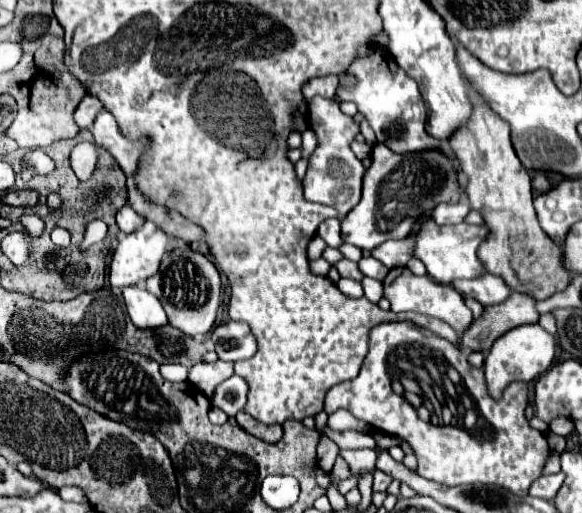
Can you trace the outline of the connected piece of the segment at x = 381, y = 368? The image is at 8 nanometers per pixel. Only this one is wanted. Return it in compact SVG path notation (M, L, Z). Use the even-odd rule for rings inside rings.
M412 321L378 323L368 333L368 355L356 379L334 385L324 403L324 411L330 415L338 409L350 411L356 419L368 425L396 435L406 441L418 457L418 473L426 479L440 481L444 485L468 485L484 483L498 485L512 491L518 497L528 495L528 487L542 475L550 447L544 433L532 429L524 417L528 405L528 385L522 381L510 383L500 399L492 399L486 391L484 371L472 367L466 357L446 339L432 331L414 325ZM396 357L424 359L426 369L436 385L440 409L432 411L430 421L422 421L416 409L392 391L388 375L388 361Z

